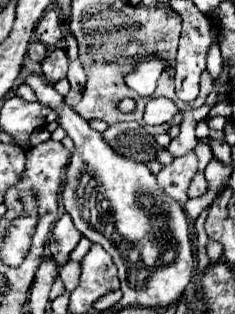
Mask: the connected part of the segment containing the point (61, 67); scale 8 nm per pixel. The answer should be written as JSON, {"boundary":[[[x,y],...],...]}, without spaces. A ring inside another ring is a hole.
{"boundary":[[[54,49],[44,61],[42,61],[42,75],[46,81],[50,83],[56,83],[60,79],[66,77],[66,71],[68,71],[68,57],[66,57],[66,51],[64,49]]]}

